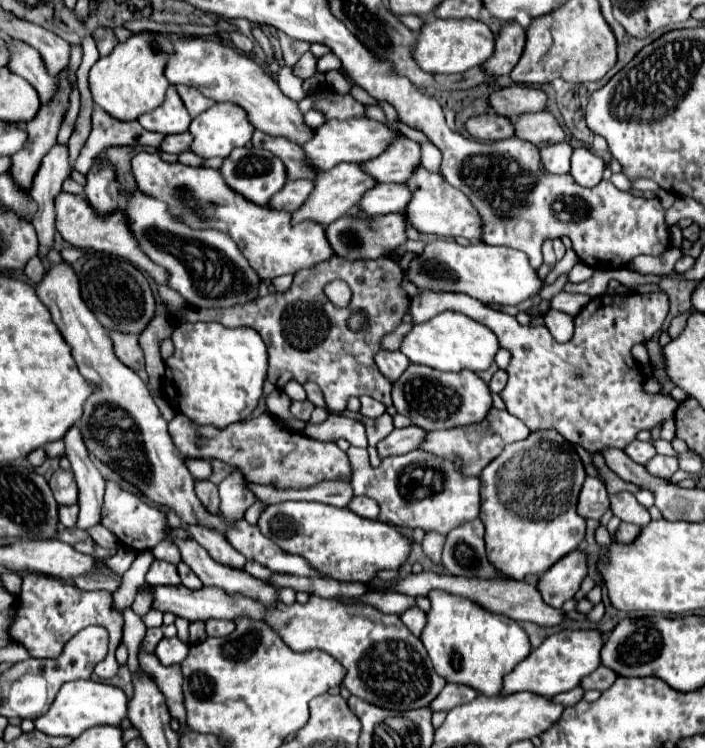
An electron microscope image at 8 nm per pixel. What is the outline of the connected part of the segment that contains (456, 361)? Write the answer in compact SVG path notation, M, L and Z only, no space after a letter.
M444 311L426 323L414 325L400 345L400 351L410 359L410 363L428 365L438 371L484 371L494 363L498 349L500 343L486 325L480 325L478 321L454 311Z

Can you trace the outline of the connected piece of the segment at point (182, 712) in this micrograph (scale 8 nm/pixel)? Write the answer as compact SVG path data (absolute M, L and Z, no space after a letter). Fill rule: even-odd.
M142 645L138 649L138 661L140 667L152 675L152 679L158 683L160 691L166 697L166 705L172 717L176 717L181 728L186 728L186 709L184 709L184 693L182 693L182 673L178 665L160 665L156 661L156 655L150 651L144 651Z

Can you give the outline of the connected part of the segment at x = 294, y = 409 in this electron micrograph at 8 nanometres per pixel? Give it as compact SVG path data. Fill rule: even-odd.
M292 401L292 405L290 405L290 413L296 417L296 419L300 419L300 421L308 421L310 419L310 415L312 415L312 411L314 411L314 403L312 401Z

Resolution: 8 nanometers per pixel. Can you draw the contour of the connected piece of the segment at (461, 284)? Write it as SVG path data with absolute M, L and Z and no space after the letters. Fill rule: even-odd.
M440 239L428 243L420 257L410 263L406 279L414 285L436 291L444 289L466 293L486 305L518 305L534 295L540 295L544 289L544 279L540 279L536 269L532 269L528 255L522 251L484 243L470 243L468 247L462 247L456 241Z

